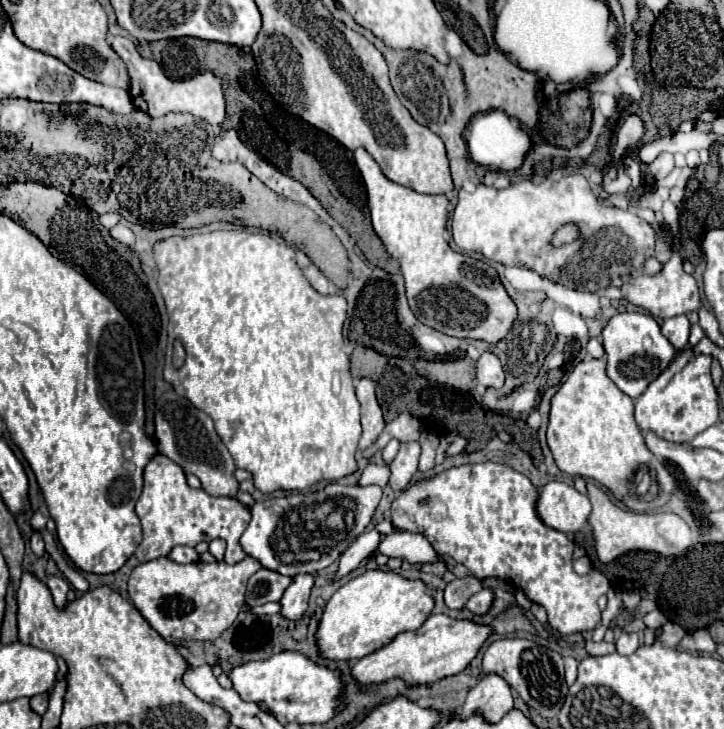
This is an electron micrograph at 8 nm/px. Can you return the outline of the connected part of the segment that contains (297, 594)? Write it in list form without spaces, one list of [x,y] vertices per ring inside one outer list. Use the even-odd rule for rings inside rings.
[[[298,574],[292,578],[292,584],[286,588],[280,604],[282,604],[282,616],[290,620],[298,620],[306,606],[308,606],[308,596],[314,586],[314,576],[312,574]]]

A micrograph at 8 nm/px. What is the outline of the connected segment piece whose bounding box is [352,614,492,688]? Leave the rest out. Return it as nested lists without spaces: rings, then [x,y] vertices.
[[[432,614],[424,620],[418,630],[398,634],[390,644],[380,650],[364,656],[362,660],[352,664],[352,678],[360,688],[368,688],[372,684],[384,684],[388,680],[400,678],[406,686],[422,686],[432,684],[440,678],[462,672],[478,654],[480,646],[492,634],[492,626],[476,624],[472,620],[456,620],[446,614]]]

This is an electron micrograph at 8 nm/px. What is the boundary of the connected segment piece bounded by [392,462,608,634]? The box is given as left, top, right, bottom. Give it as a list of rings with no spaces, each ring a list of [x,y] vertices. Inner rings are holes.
[[[482,462],[448,468],[432,478],[420,480],[400,492],[392,502],[392,524],[398,530],[410,530],[424,534],[440,556],[450,556],[464,564],[478,578],[500,578],[520,588],[532,602],[540,604],[548,612],[548,624],[560,634],[588,632],[600,624],[598,598],[608,592],[608,580],[602,572],[592,570],[586,576],[578,576],[572,570],[574,542],[554,528],[544,526],[536,514],[538,490],[532,482],[504,464]]]

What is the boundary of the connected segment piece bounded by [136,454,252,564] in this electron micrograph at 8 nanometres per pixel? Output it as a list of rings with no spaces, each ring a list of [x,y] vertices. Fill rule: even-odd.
[[[156,454],[144,468],[144,490],[136,502],[136,514],[142,522],[144,538],[136,548],[136,558],[140,562],[148,562],[160,556],[166,556],[174,546],[196,546],[198,542],[212,542],[216,538],[226,540],[226,564],[236,564],[246,558],[246,552],[240,546],[240,536],[246,530],[252,514],[250,508],[244,506],[236,498],[228,496],[210,496],[208,492],[194,490],[186,484],[184,470],[178,468],[164,454]]]

